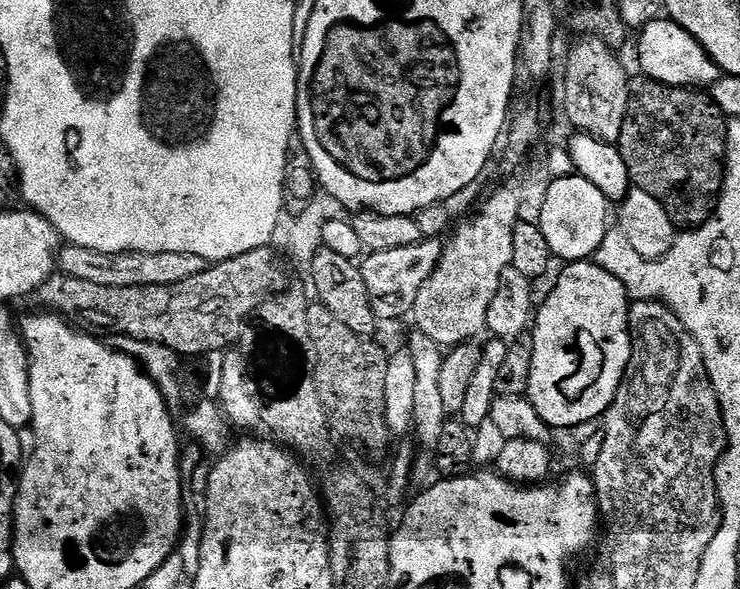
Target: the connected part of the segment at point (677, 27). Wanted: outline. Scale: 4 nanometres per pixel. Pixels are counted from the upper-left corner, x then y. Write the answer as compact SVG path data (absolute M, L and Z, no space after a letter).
M657 18L639 29L640 45L636 52L640 55L640 68L645 77L658 84L671 84L674 88L699 89L699 84L711 86L722 73L719 66L708 56L707 50L695 40L686 29L671 18Z

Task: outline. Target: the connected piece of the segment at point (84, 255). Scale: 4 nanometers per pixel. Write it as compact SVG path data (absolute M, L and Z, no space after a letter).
M68 244L59 251L57 265L63 275L85 279L98 286L174 285L192 277L204 267L203 260L196 255L174 254L170 248L164 248L162 252L148 251L106 253Z

